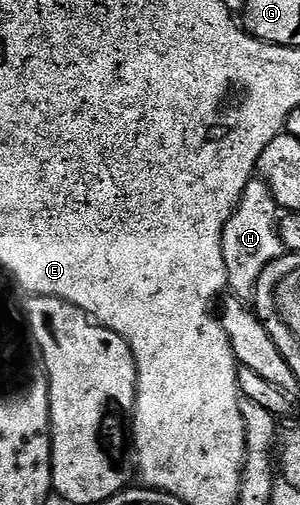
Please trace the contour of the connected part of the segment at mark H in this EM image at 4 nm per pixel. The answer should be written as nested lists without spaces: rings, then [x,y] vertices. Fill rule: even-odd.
[[[260,177],[250,179],[232,217],[224,225],[222,234],[226,282],[233,298],[253,300],[260,273],[264,273],[264,269],[268,269],[272,261],[284,254],[282,239],[278,235],[279,226],[280,208],[276,197],[272,197],[272,189],[268,189],[268,185]]]

